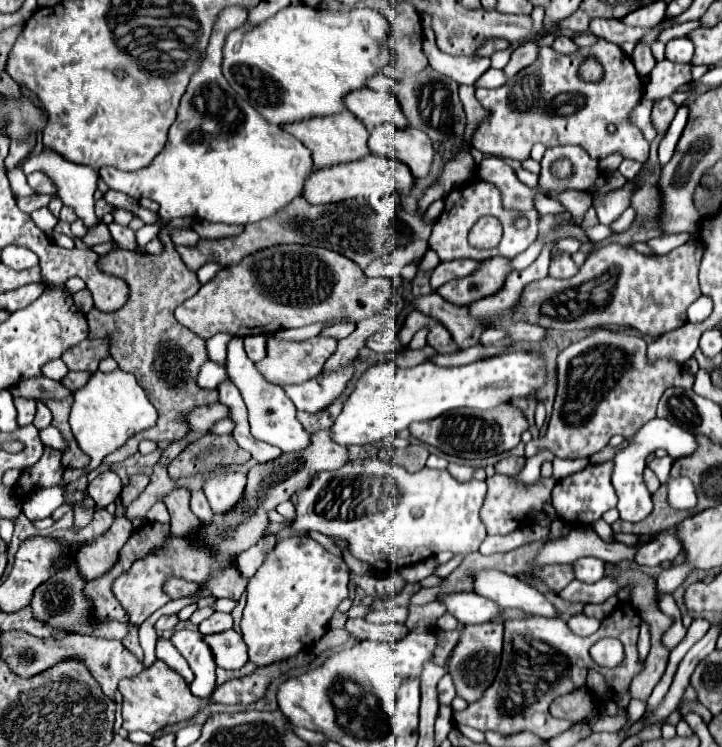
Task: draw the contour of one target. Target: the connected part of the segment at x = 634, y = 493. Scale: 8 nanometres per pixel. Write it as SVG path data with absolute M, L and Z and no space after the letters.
M655 418L651 422L647 422L639 434L635 434L631 440L629 440L629 446L625 450L621 450L613 462L615 462L615 470L613 470L613 486L615 486L615 492L617 492L617 498L619 498L619 504L617 504L617 510L619 510L619 516L621 520L625 522L641 522L645 520L651 512L653 512L653 502L651 502L651 492L647 490L645 482L643 482L643 468L645 468L645 458L649 454L653 454L657 448L663 448L669 452L671 458L683 458L683 456L689 456L697 450L697 436L671 424L669 420L661 420L661 418Z

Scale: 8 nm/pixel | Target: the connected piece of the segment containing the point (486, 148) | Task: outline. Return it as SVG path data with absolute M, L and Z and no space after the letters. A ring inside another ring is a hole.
M597 38L593 46L579 48L571 56L555 52L551 46L539 46L539 58L529 66L509 78L501 88L485 90L477 88L477 100L491 114L481 122L473 136L473 148L499 156L525 160L533 144L543 142L547 148L561 144L577 144L591 158L605 158L613 152L623 154L637 162L647 162L649 142L643 138L641 130L629 122L629 112L639 104L643 96L643 82L627 54L613 42ZM595 56L605 70L609 70L609 80L585 84L577 78L577 66L583 58ZM607 124L615 124L617 130L609 132Z

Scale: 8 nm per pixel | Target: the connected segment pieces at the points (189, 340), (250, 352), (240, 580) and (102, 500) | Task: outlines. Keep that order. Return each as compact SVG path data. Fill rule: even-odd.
M163 240L161 254L125 252L119 248L107 256L101 256L99 260L99 268L107 274L125 280L131 288L131 294L129 302L117 312L111 312L107 316L97 316L97 308L89 312L87 338L109 340L109 354L117 360L121 370L135 374L137 382L147 392L151 404L159 414L157 424L153 428L147 428L145 432L139 432L131 438L133 444L139 444L145 438L153 442L181 440L189 432L183 420L185 412L189 412L195 406L217 402L217 390L201 390L195 384L199 368L207 362L205 340L187 330L185 326L179 326L179 322L173 318L175 308L183 304L187 298L191 298L201 286L197 282L195 272L191 272L177 260L181 258L171 240ZM163 260L171 262L167 264Z
M257 334L257 336L245 336L245 352L251 360L263 360L265 358L265 336Z
M231 564L229 570L219 570L207 584L205 588L209 588L215 598L231 598L231 600L239 600L241 594L245 592L245 586L247 586L247 578L243 578L235 564Z
M111 470L101 472L93 482L89 482L87 492L89 492L89 496L93 496L93 500L97 502L99 508L109 506L111 502L115 502L117 494L121 492L117 486L117 474Z

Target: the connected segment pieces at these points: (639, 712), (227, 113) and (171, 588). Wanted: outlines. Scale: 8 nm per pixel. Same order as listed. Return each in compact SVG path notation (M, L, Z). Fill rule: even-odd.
M631 700L631 704L627 706L628 719L622 730L627 730L633 722L637 722L647 710L647 700Z
M229 6L221 10L219 18L215 20L203 62L199 70L191 76L189 86L181 98L181 104L177 108L177 120L169 128L169 140L161 156L157 156L151 166L137 172L121 172L117 168L99 170L101 178L109 188L119 190L135 200L139 198L155 200L159 204L159 214L163 220L189 216L189 218L203 218L209 222L225 222L225 224L259 222L275 214L277 210L285 208L285 204L289 204L295 196L301 196L303 182L307 174L313 170L309 148L305 148L291 134L269 124L257 110L253 110L251 104L247 104L241 96L237 96L237 92L221 76L221 46L225 42L225 36L233 28L245 24L247 14L249 10L241 6Z
M171 578L171 580L165 582L165 592L167 592L171 598L191 596L195 590L197 590L197 584L185 582L185 580L179 580L179 578Z

